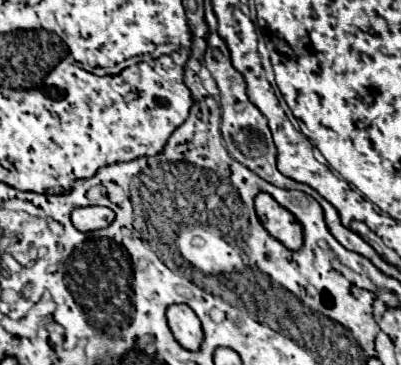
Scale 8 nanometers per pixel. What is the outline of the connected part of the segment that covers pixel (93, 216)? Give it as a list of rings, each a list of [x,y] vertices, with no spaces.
[[[77,207],[71,213],[71,221],[79,231],[97,231],[107,227],[115,219],[115,213],[107,207]]]

